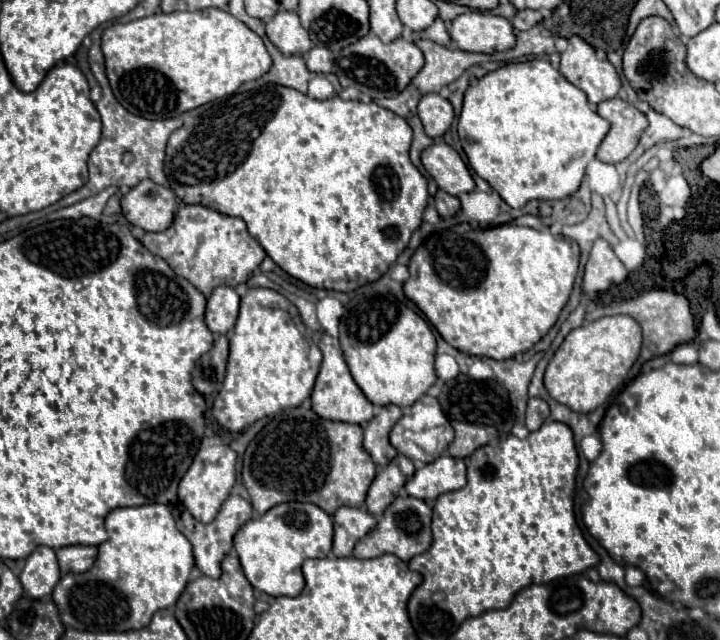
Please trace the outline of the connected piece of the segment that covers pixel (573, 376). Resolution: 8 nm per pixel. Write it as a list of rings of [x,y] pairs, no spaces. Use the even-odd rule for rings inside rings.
[[[628,315],[602,317],[572,329],[544,373],[544,387],[558,403],[570,407],[576,413],[590,413],[627,381],[630,367],[634,365],[642,345],[640,325]]]

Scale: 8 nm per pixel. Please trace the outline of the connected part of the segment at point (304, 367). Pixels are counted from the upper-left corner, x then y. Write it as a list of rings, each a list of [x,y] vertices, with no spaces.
[[[264,287],[250,289],[240,301],[240,315],[230,337],[226,379],[214,399],[212,413],[228,431],[242,431],[254,421],[298,407],[310,397],[322,361],[298,309],[280,293]]]

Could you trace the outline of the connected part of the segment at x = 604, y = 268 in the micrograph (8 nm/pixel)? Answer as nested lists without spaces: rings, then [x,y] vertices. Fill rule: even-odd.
[[[596,239],[586,269],[584,269],[584,281],[582,281],[582,293],[598,293],[606,291],[610,285],[618,285],[626,279],[628,271],[618,261],[614,251],[604,239]]]

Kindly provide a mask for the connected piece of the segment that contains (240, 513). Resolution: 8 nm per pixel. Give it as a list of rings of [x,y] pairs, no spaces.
[[[228,495],[228,499],[222,503],[222,507],[220,507],[220,511],[218,511],[218,515],[216,515],[216,519],[214,521],[210,521],[210,523],[200,523],[200,521],[196,521],[192,515],[190,515],[190,511],[184,507],[184,505],[180,505],[180,503],[176,503],[176,505],[172,505],[172,515],[174,515],[174,521],[176,521],[176,525],[178,525],[178,529],[182,531],[182,535],[186,535],[186,539],[192,543],[192,547],[194,547],[194,559],[196,559],[196,567],[204,573],[204,575],[208,575],[208,577],[218,577],[222,571],[220,571],[220,563],[222,563],[222,557],[230,551],[230,547],[232,547],[232,537],[234,537],[234,533],[240,529],[240,525],[244,525],[250,517],[252,517],[252,505],[246,501],[246,499],[242,499],[240,495]]]

